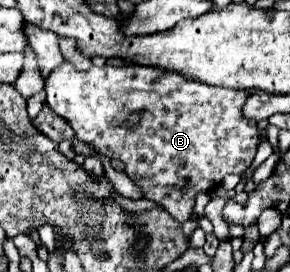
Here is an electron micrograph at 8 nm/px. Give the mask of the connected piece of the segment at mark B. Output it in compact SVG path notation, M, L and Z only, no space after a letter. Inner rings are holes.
M63 62L49 74L45 92L51 110L71 124L81 142L91 146L101 156L121 160L125 164L123 172L141 188L143 198L157 202L181 224L191 218L195 196L199 192L213 192L213 188L217 188L227 174L243 174L251 166L257 146L267 140L257 122L243 116L243 104L249 96L247 90L207 86L155 66L107 64L101 68L93 66L87 72L77 72L69 62ZM131 114L141 114L141 118L129 128L127 120Z

